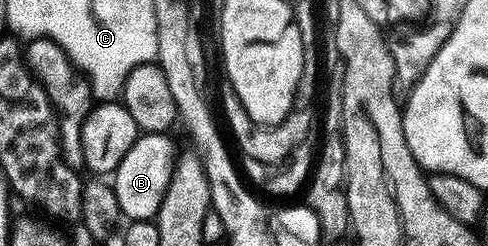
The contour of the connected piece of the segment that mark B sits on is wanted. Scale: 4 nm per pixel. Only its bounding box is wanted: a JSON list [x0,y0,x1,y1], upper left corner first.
[112,134,176,220]

